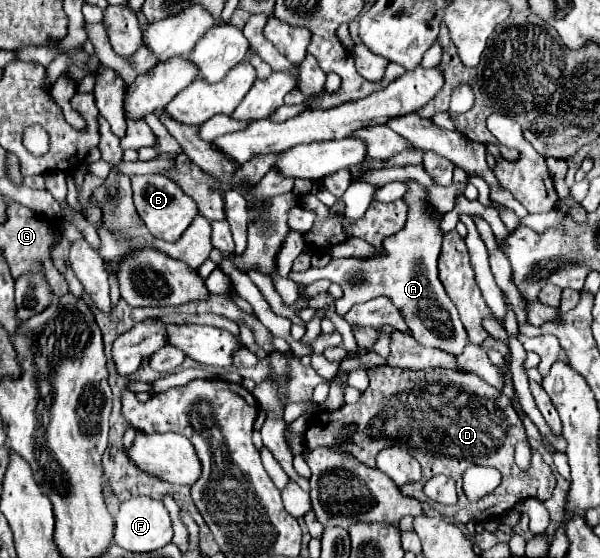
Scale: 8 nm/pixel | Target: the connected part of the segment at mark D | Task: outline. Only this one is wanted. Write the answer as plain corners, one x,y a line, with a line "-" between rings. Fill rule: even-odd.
370,367
370,369
366,369
366,373
368,373
368,379
370,379
370,387
362,393
358,403
344,405
336,413
324,409
324,411
318,411
316,415
312,415
310,425
304,433
308,449
328,445
328,447
334,447
336,451
352,453
358,461
362,461
366,465
374,465
374,457
376,457
378,451
382,451
382,447
396,445
396,447
406,449
420,463
422,479
412,483
412,485
404,485
404,493
408,497
418,499
418,501
430,503
438,513
442,513
444,517
450,517
456,523
468,523
470,519
486,521
490,517
504,515
518,501
522,501
526,497
536,497
540,501
550,499
550,495
556,487
556,477
554,477
552,469
544,463
542,456
535,451
532,451
531,465
526,473
516,467
514,445
516,445
518,439
526,439
524,425
522,425
520,417
516,415
510,399
504,393
486,385
484,379
470,375
470,373
452,373
452,371
444,371
444,379
442,379
442,375
430,377
428,371
412,373
412,371
398,371
394,367
-
470,465
496,467
502,473
502,483
490,495
480,499
478,503
470,503
466,499
466,495
462,493
462,475
464,475
466,467
470,467
-
436,473
444,473
444,475
448,475
456,481
456,489
458,489
458,503
456,505
450,505
450,507
438,505
434,501
428,501
426,495
422,493
422,485
426,483
426,479
434,477

